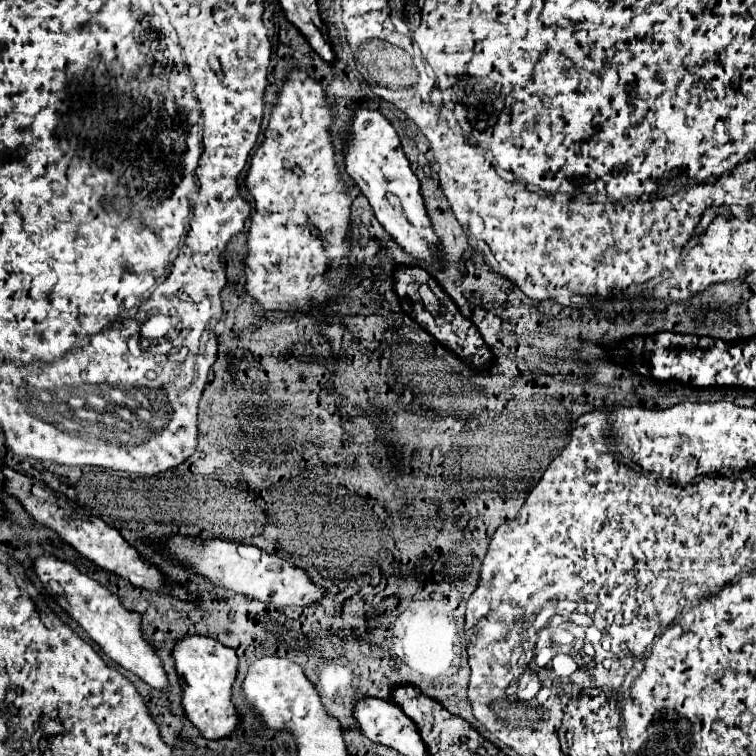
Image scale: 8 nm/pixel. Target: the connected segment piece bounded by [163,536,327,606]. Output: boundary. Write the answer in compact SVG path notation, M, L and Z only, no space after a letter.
M175 536L165 544L163 552L169 558L181 560L191 572L209 578L215 586L253 596L255 600L265 602L265 604L273 604L273 606L313 606L313 604L319 604L319 600L327 594L325 588L317 586L307 576L307 572L303 568L297 568L291 562L287 562L287 560L275 556L275 554L267 554L267 552L263 552L261 560L251 562L247 558L241 558L237 554L237 548L239 548L237 542L225 542L225 540L201 542L201 540L193 540L193 538Z

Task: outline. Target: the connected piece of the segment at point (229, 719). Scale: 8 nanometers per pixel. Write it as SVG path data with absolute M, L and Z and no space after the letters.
M187 636L183 638L175 650L175 668L183 684L183 708L187 718L199 728L203 738L219 740L229 738L231 732L239 726L241 712L235 708L231 698L231 688L237 676L237 654L229 646L205 636Z

